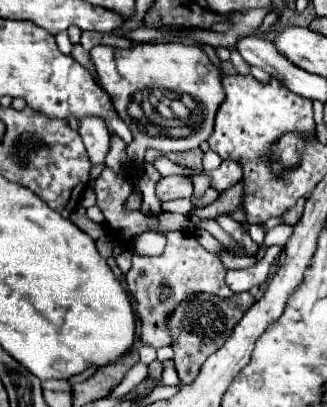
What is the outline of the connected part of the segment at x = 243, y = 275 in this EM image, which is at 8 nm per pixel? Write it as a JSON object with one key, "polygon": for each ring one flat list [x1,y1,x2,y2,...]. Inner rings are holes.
{"polygon":[[271,245,265,253,265,257,249,267,249,269,239,269,239,271,229,271,227,275,227,283,233,291,249,291,251,287,259,287,265,279,267,279,267,273,271,269,271,263,273,259,279,255,281,251,281,245]]}

